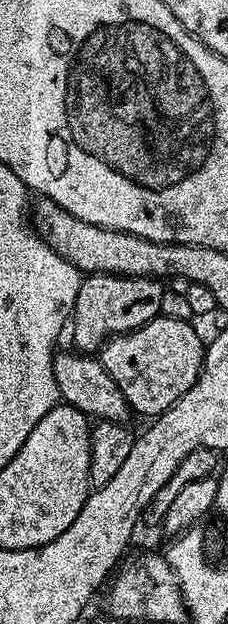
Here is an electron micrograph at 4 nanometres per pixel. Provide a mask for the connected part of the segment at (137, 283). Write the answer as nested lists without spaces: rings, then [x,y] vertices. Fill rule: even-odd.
[[[85,274],[70,307],[71,346],[81,353],[96,353],[113,335],[125,335],[128,331],[146,325],[161,314],[160,306],[165,288],[161,280],[146,275]]]

